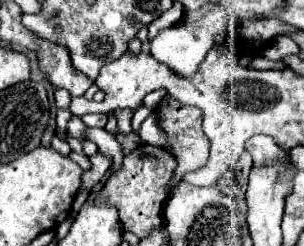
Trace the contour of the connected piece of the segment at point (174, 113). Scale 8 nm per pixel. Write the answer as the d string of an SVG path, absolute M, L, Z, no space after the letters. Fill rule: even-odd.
M165 96L163 102L159 104L157 108L157 114L159 114L159 120L161 120L161 126L167 130L169 134L169 152L177 158L177 168L175 168L175 176L173 180L169 182L169 190L173 186L177 186L185 174L193 172L193 170L199 170L205 166L207 158L209 158L209 140L201 128L201 122L203 122L203 112L199 108L189 108L189 106L181 106L177 100L173 100L171 96Z

